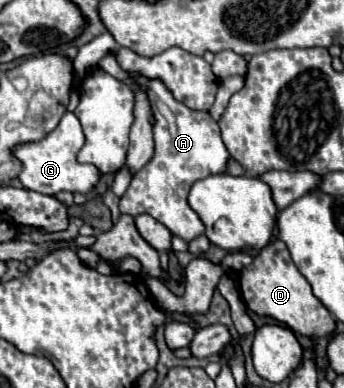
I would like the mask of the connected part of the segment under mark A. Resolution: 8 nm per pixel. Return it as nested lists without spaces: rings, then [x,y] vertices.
[[[129,73],[129,77],[133,77],[139,91],[147,95],[155,117],[155,157],[131,179],[127,193],[121,197],[119,209],[131,217],[147,213],[163,223],[173,235],[191,241],[205,229],[197,213],[187,205],[187,193],[197,179],[223,173],[223,165],[229,157],[229,151],[221,141],[219,123],[207,111],[193,111],[179,103],[161,79],[149,79],[141,73]]]

